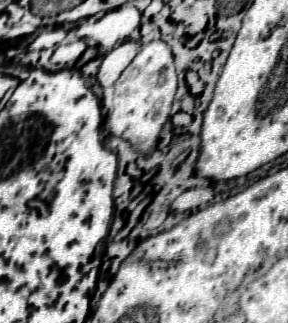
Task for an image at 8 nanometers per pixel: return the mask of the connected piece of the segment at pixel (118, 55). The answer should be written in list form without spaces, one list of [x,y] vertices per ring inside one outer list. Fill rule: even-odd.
[[[126,40],[118,48],[108,52],[98,70],[100,86],[112,86],[126,70],[126,66],[134,60],[138,50],[140,50],[140,40]]]

